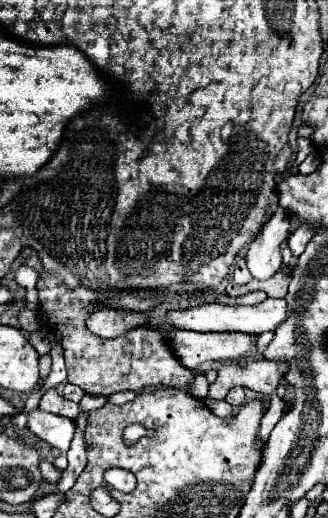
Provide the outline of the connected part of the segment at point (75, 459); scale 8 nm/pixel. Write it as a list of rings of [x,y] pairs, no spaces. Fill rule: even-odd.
[[[88,412],[81,413],[76,419],[76,431],[75,438],[70,444],[70,448],[67,452],[68,466],[65,468],[65,472],[61,474],[59,482],[57,484],[49,484],[45,478],[41,480],[41,486],[39,490],[35,492],[35,500],[41,498],[41,496],[47,496],[47,494],[55,494],[55,492],[67,492],[77,476],[83,472],[85,464],[87,464],[87,452],[85,452],[84,432],[87,427]]]

